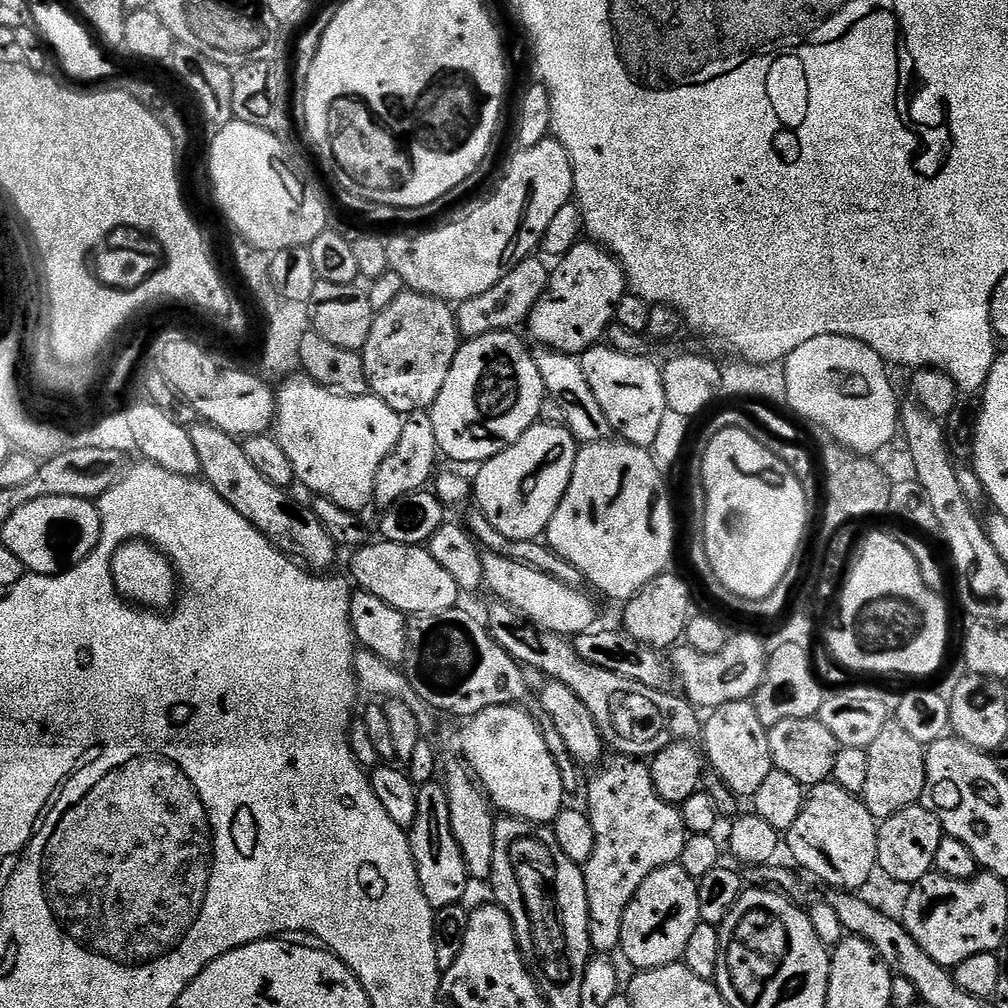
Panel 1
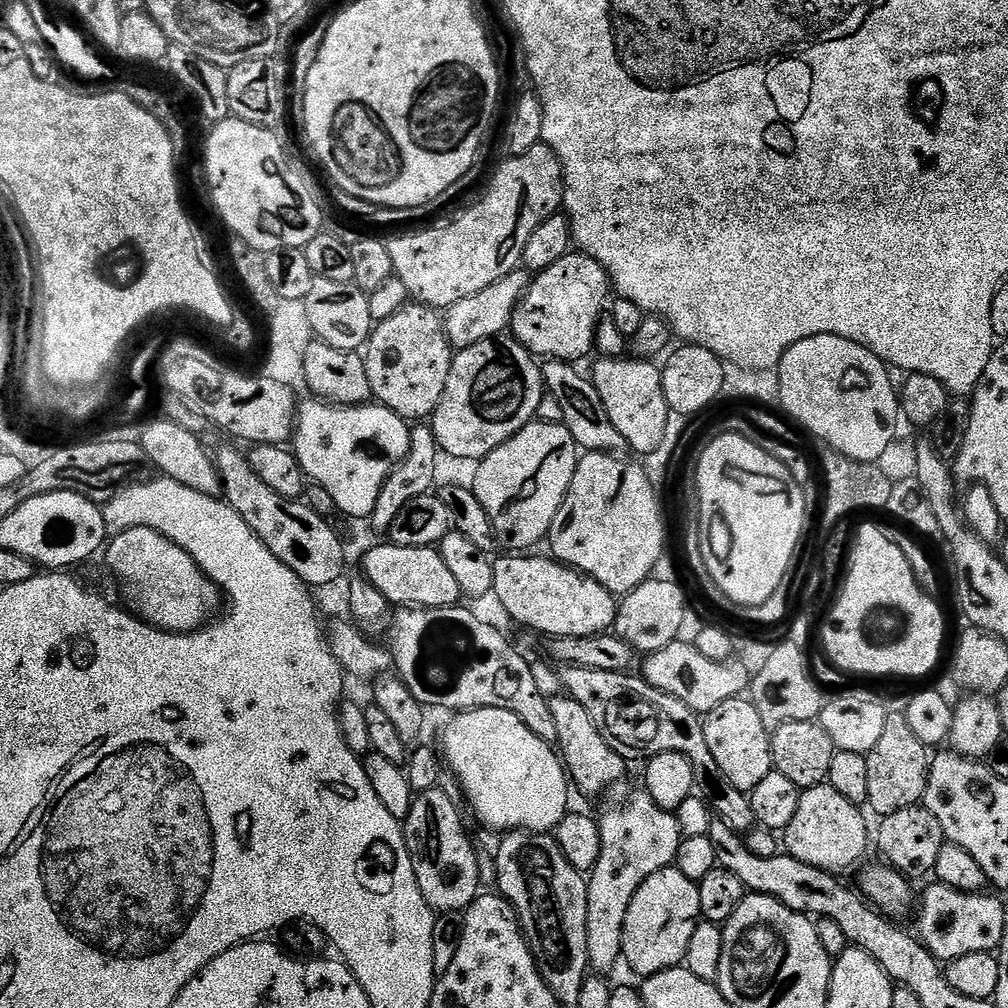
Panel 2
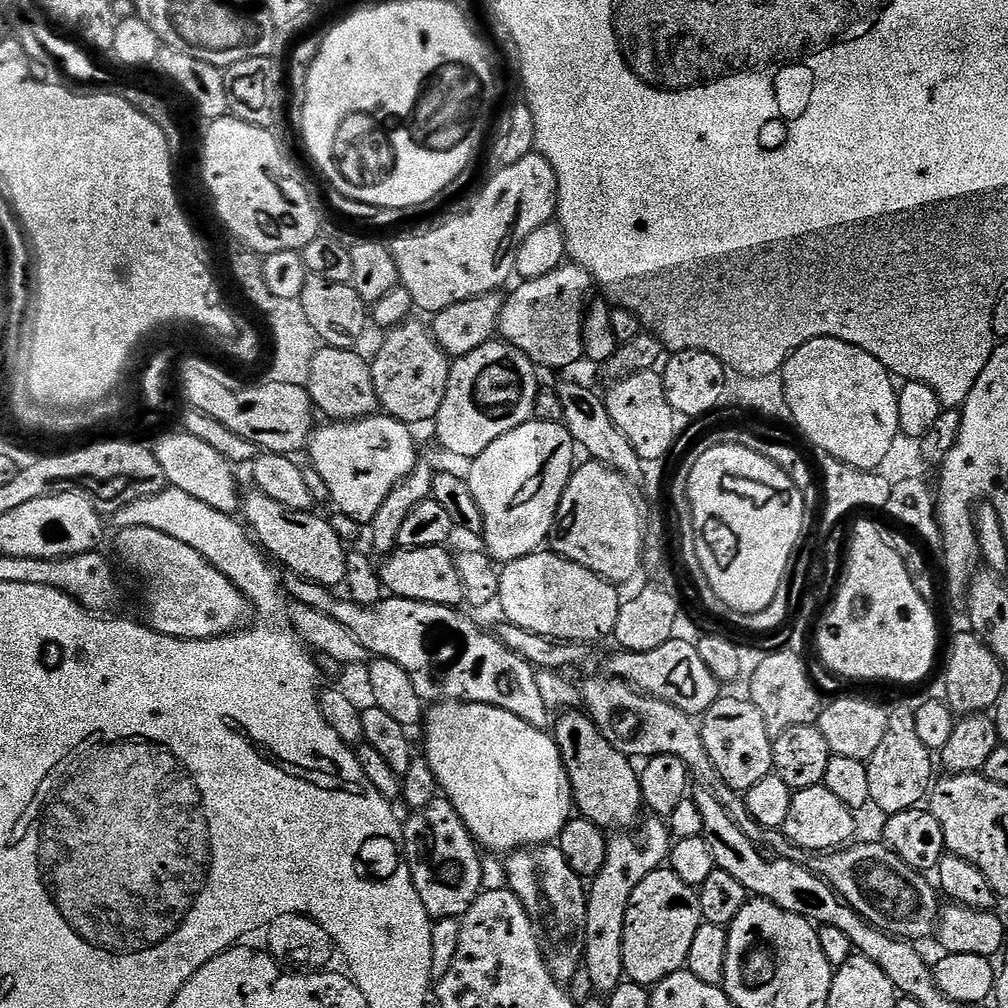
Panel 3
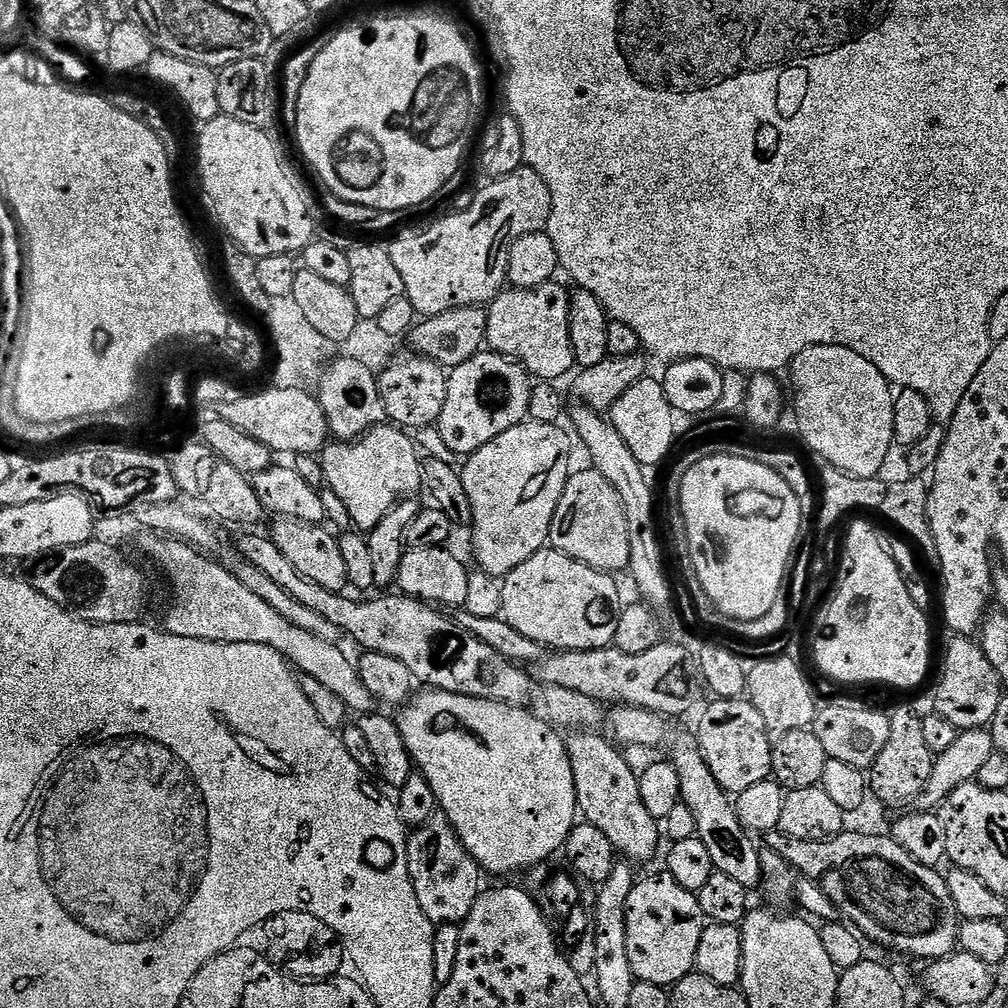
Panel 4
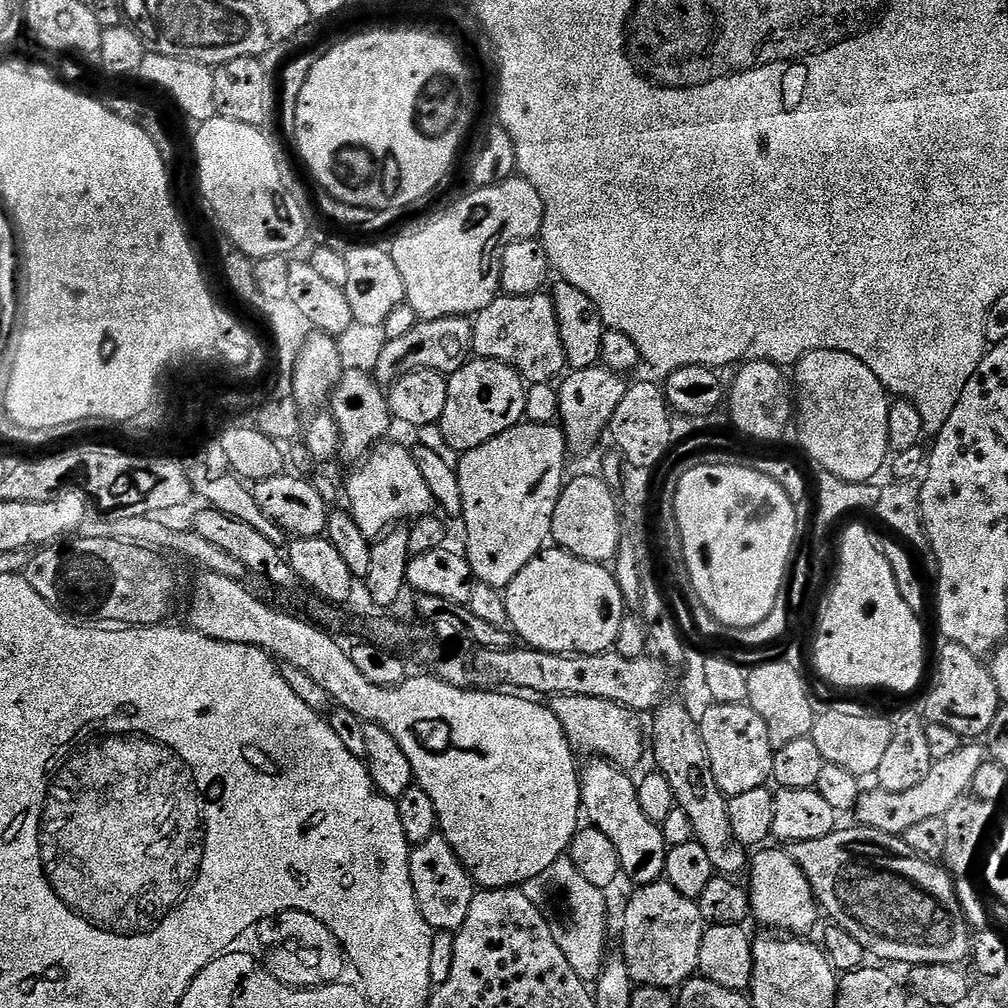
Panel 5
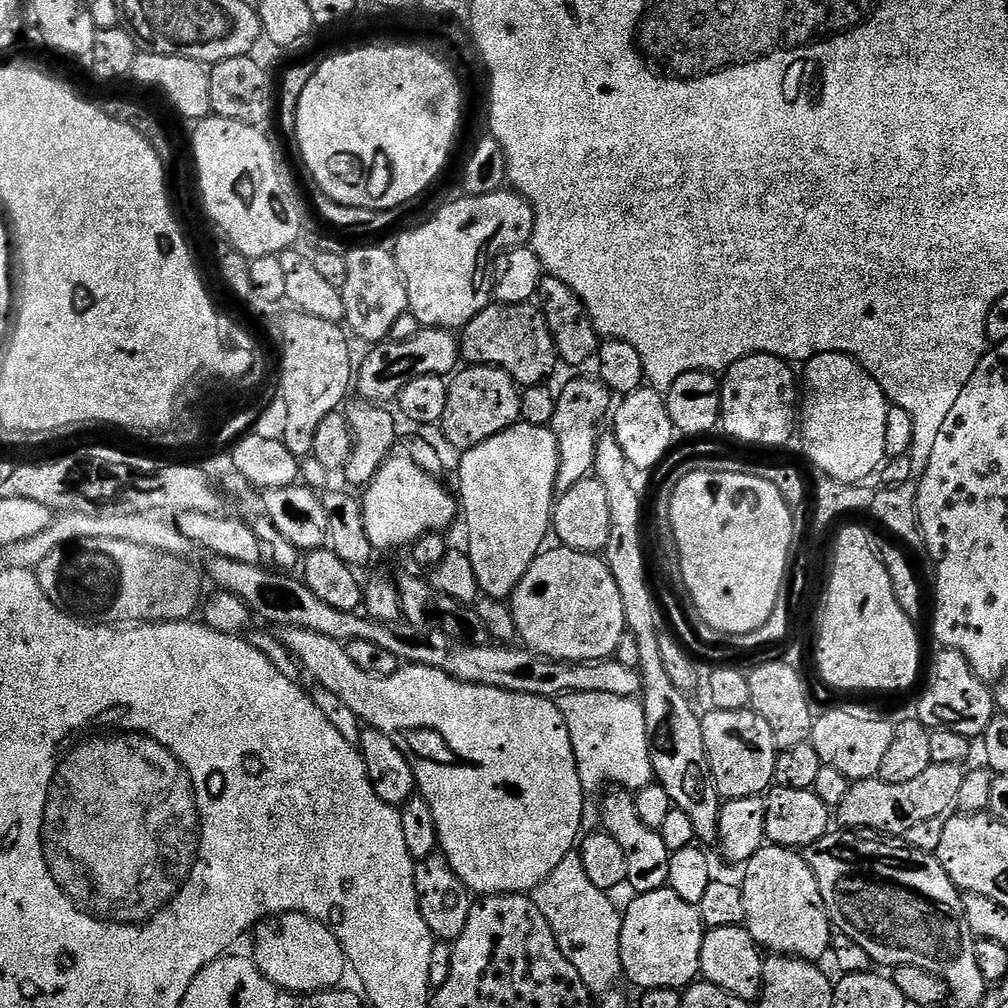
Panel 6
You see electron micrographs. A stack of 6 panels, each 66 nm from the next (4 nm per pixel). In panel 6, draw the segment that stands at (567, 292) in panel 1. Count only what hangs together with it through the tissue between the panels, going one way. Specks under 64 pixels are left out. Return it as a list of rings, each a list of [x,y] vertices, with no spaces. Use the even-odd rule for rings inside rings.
[[[491,303],[458,336],[461,357],[469,365],[506,370],[517,385],[542,384],[558,367],[554,338],[544,313],[535,303]]]

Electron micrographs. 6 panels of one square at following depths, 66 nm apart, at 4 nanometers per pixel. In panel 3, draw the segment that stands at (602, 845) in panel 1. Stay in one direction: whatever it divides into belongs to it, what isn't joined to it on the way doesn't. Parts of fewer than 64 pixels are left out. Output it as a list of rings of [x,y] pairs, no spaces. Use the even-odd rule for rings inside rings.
[[[660,818],[645,819],[635,834],[624,830],[609,839],[606,863],[596,876],[591,877],[590,887],[587,889],[588,905],[584,923],[582,968],[586,976],[588,972],[589,982],[600,991],[597,993],[611,994],[625,979],[624,927],[626,910],[630,906],[630,894],[634,894],[638,882],[642,882],[646,874],[665,867],[673,843],[674,837],[669,832],[667,823]]]

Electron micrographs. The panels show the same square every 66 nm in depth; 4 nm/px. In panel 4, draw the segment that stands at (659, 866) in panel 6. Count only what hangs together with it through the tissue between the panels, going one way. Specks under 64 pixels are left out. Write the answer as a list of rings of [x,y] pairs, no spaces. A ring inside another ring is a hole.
[[[576,730],[566,740],[570,766],[574,774],[576,807],[579,815],[587,823],[598,826],[598,830],[602,830],[602,834],[606,834],[606,838],[610,838],[610,842],[616,848],[617,853],[625,861],[636,866],[648,864],[655,858],[656,851],[660,848],[660,840],[662,841],[661,825],[652,817],[650,810],[646,810],[646,806],[642,806],[642,790],[640,789],[637,769],[634,770],[628,765],[627,758],[620,753],[623,751],[611,739],[608,739],[609,741],[603,740],[602,737],[595,736],[592,732],[595,731]]]

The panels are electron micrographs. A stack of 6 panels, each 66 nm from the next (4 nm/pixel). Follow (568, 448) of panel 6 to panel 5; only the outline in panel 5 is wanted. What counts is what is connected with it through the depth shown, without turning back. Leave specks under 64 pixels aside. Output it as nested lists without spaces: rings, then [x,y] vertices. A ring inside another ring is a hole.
[[[603,366],[569,371],[559,381],[559,423],[564,429],[564,437],[568,439],[569,449],[592,448],[599,442],[600,435],[609,431],[614,410],[618,410],[622,398],[626,398],[628,385],[629,381],[621,373],[611,372]]]

